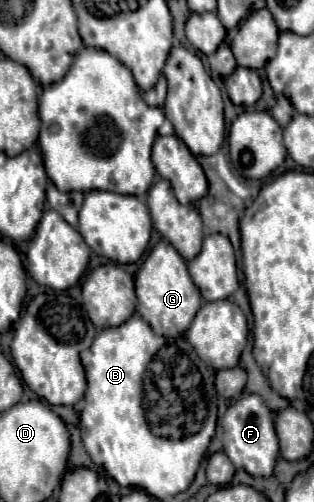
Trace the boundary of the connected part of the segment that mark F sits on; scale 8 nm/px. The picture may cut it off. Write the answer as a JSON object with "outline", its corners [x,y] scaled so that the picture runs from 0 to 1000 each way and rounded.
{"outline":[[[771,787],[771,795],[745,799],[713,835],[713,902],[732,910],[752,934],[777,934],[803,950],[860,950],[892,906],[885,871],[873,859],[873,823],[854,815],[828,787]]]}

